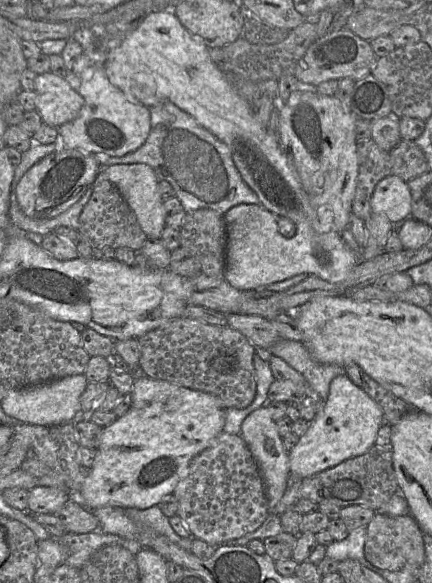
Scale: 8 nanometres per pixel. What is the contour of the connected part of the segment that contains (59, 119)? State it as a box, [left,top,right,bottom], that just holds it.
[35,72,84,128]

